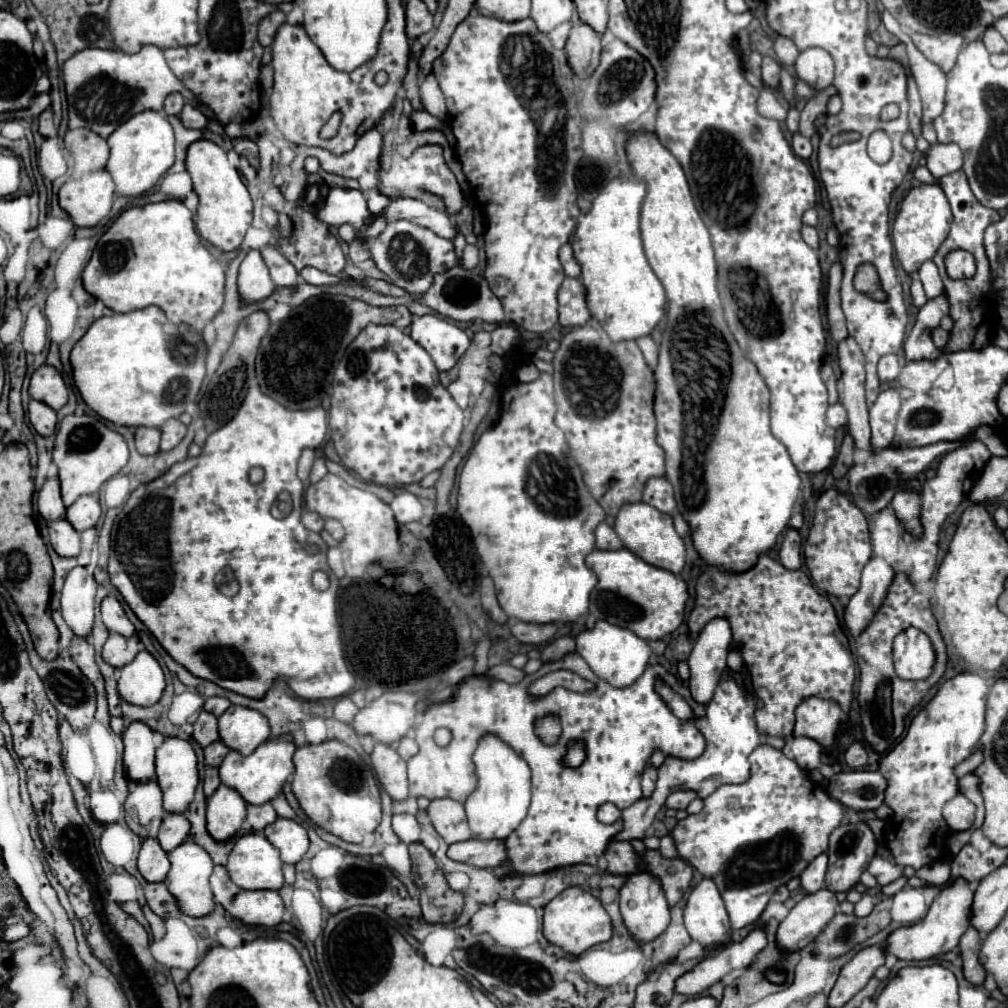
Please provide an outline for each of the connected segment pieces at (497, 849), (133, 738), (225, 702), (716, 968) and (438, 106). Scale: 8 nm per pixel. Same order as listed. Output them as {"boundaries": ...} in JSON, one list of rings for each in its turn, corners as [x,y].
{"boundaries":[[[[466,840],[450,844],[448,858],[478,868],[500,868],[510,864],[504,840]]],[[[132,722],[124,732],[124,770],[130,780],[154,778],[154,732],[144,722]]],[[[212,696],[204,702],[204,710],[212,712],[214,716],[222,716],[226,712],[226,708],[230,708],[230,700],[228,698],[220,698],[220,696]]],[[[766,926],[750,930],[750,934],[742,942],[732,942],[722,948],[718,954],[714,952],[710,958],[702,960],[692,972],[686,972],[676,980],[676,992],[686,996],[696,996],[708,986],[720,982],[730,970],[752,966],[754,958],[766,948]]],[[[432,74],[426,76],[426,80],[420,84],[420,96],[422,96],[424,108],[426,108],[432,116],[440,118],[442,122],[448,118],[446,104],[444,104],[444,94],[442,94],[442,90],[440,90],[440,86],[438,86],[438,82],[434,80]]]]}

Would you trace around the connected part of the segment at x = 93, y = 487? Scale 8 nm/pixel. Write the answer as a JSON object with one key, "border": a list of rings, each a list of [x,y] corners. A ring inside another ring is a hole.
{"border":[[[66,416],[56,432],[54,444],[54,464],[58,466],[58,478],[62,486],[62,500],[66,508],[82,494],[96,494],[100,486],[120,472],[128,462],[128,446],[126,440],[116,432],[110,430],[100,418],[96,416]]]}

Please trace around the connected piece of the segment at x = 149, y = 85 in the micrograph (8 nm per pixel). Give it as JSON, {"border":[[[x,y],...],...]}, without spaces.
{"border":[[[144,46],[136,54],[122,50],[86,48],[68,58],[62,66],[62,78],[68,96],[70,128],[88,128],[102,138],[108,138],[120,124],[144,110],[162,112],[164,98],[172,92],[180,92],[192,100],[192,94],[172,74],[166,58],[158,46]]]}

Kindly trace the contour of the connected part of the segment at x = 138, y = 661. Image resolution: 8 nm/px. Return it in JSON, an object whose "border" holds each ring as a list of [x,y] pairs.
{"border":[[[138,652],[136,658],[122,668],[118,680],[120,696],[136,706],[152,706],[162,698],[166,688],[164,670],[150,652]]]}

